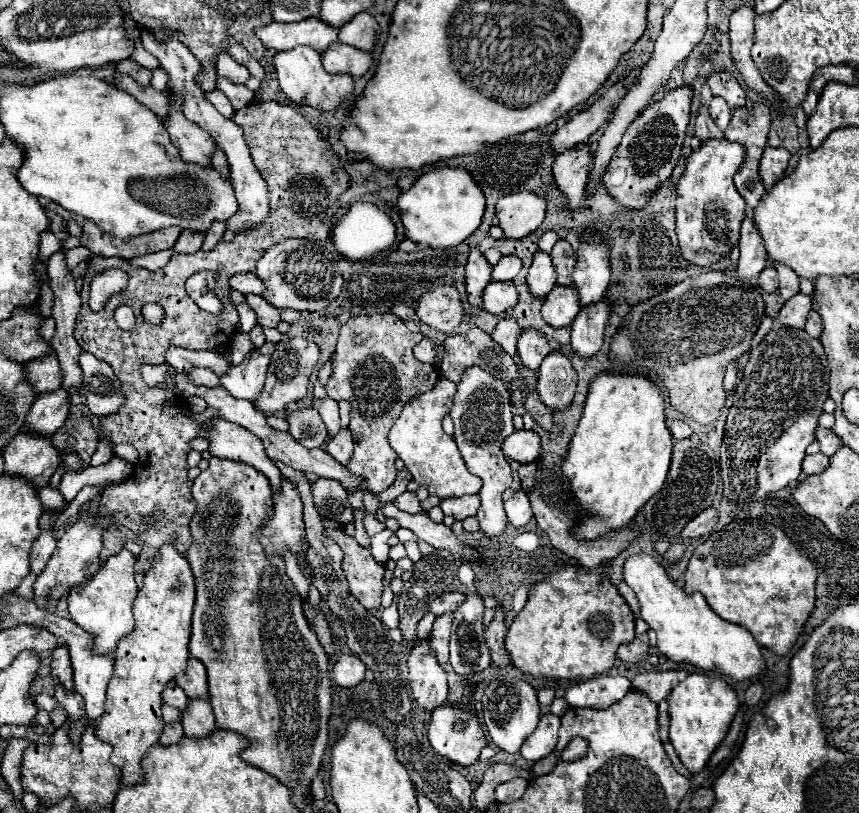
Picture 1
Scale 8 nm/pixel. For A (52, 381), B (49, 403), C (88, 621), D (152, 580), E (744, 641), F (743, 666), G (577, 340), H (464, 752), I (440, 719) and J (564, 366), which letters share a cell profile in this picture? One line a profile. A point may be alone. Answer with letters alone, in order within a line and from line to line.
A
B
C
D
E F
G
H I
J

